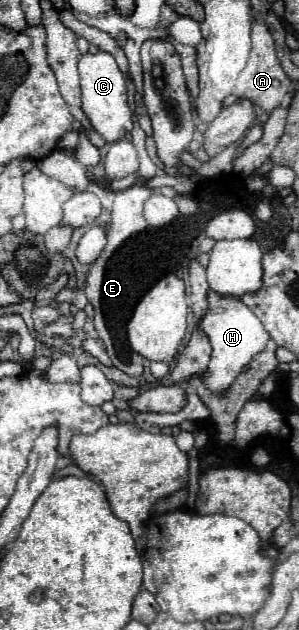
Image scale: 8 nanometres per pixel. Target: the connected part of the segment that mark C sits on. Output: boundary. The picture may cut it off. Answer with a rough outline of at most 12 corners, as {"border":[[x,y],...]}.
{"border":[[108,52],[78,62],[90,126],[118,142],[132,130],[124,74]]}

